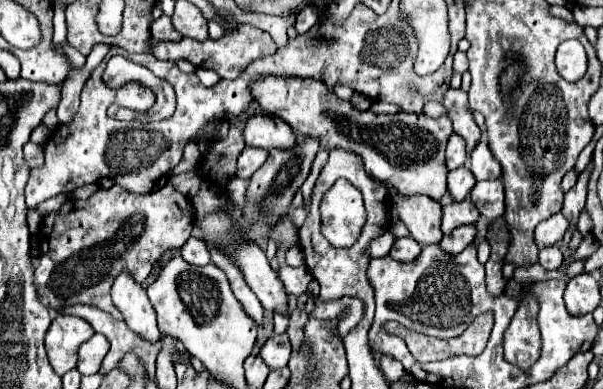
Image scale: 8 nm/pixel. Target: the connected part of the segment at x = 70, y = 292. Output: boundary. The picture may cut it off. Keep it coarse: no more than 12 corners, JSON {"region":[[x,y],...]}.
{"region":[[121,185],[43,217],[37,293],[51,313],[123,321],[113,275],[183,247],[193,205]]}

